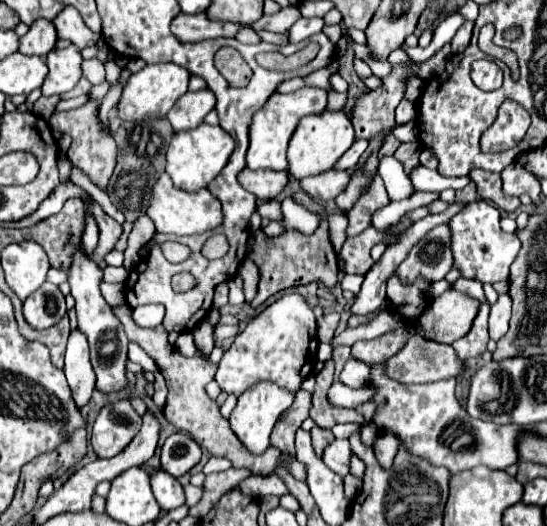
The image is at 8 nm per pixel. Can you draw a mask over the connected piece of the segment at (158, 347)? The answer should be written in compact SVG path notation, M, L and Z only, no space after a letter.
M127 304L119 306L119 308L113 308L113 312L119 316L119 320L123 322L123 328L125 328L125 334L129 340L137 342L159 366L161 374L165 376L167 380L167 388L169 388L169 396L167 396L167 402L165 402L165 408L163 408L163 416L169 424L189 432L193 436L193 440L207 448L213 456L225 456L233 462L235 468L249 468L253 470L253 474L259 474L259 476L267 476L271 474L271 470L277 466L279 462L279 456L281 452L275 448L275 446L269 446L263 454L255 456L251 454L241 442L239 438L233 434L233 430L229 428L229 422L227 418L221 416L219 412L219 404L215 400L211 400L205 392L205 386L213 380L215 372L217 372L217 364L213 364L209 360L209 354L215 346L213 342L213 330L215 326L209 324L209 320L201 320L195 328L193 328L193 342L195 346L199 348L201 356L193 356L193 358L187 358L183 356L177 348L169 346L169 340L167 340L167 330L163 326L157 326L157 328L139 328L137 324L133 324L131 320L131 308Z

